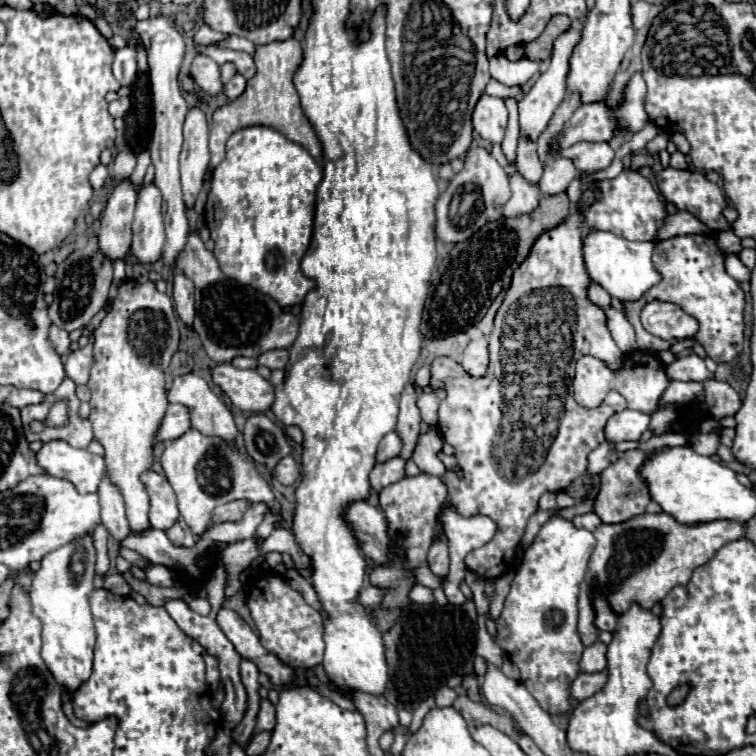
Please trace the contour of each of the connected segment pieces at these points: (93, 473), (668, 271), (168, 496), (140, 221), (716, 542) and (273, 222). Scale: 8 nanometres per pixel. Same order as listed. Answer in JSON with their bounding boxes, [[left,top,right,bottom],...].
[[38,441,106,493],[624,233,744,363],[142,471,180,531],[132,185,164,265],[578,513,744,647],[204,125,322,307]]

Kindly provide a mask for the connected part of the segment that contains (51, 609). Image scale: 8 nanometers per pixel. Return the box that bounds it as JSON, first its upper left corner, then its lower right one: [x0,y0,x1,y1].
[30,537,96,695]

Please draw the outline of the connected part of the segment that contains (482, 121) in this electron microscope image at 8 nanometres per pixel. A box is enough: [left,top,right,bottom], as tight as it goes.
[472,93,508,143]

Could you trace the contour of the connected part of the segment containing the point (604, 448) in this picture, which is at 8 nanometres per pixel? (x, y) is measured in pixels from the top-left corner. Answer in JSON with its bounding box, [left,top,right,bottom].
[586,441,618,477]

